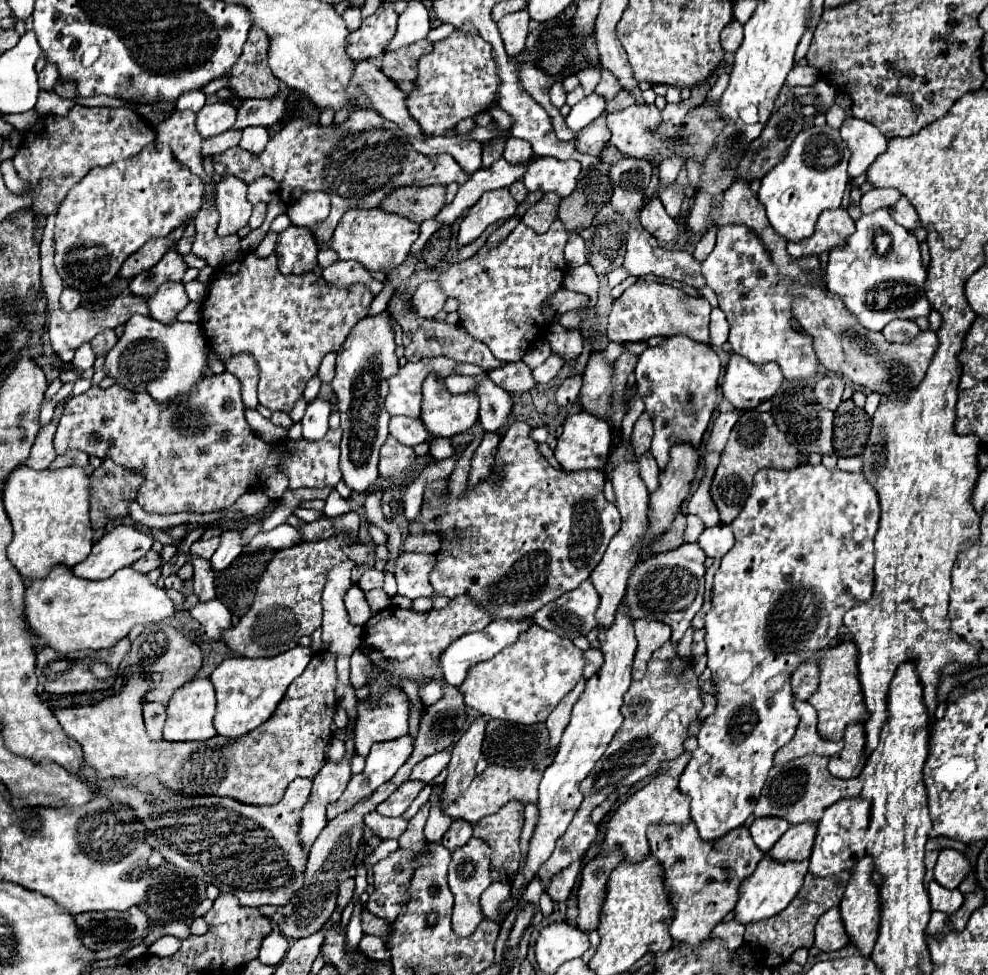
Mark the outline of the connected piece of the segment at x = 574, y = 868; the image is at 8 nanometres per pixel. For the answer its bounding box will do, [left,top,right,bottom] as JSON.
[547,861,581,903]

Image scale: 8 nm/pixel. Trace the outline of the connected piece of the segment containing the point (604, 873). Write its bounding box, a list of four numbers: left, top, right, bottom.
[577,849,625,931]

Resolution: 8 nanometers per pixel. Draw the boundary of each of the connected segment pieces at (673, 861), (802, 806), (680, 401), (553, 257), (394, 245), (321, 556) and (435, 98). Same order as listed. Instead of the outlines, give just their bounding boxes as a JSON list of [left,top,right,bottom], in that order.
[[647,823,763,945],[755,755,861,825],[635,335,721,469],[439,219,569,361],[331,209,419,273],[223,533,369,657],[405,23,501,137]]

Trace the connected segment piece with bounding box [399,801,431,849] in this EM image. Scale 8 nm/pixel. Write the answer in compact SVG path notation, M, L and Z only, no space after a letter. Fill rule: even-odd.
M427 801L427 803L419 809L419 813L409 821L407 831L399 837L399 845L401 845L403 849L423 849L423 845L425 845L423 827L425 827L425 823L427 823L429 809L431 809L431 801Z

